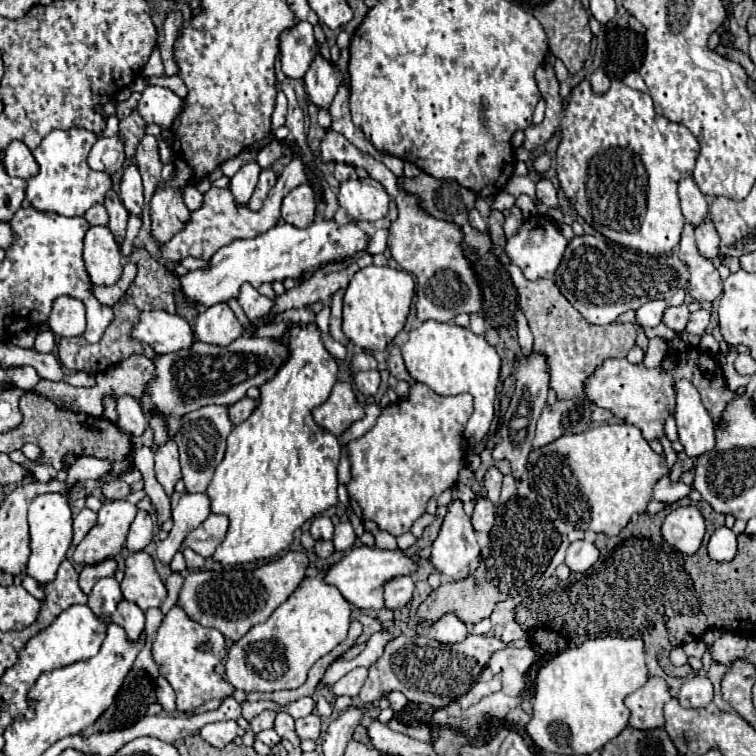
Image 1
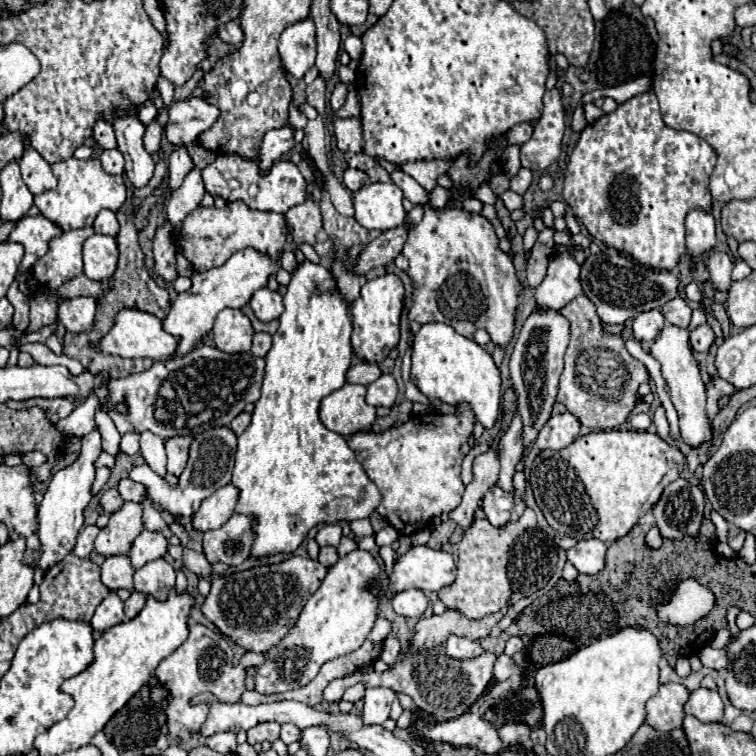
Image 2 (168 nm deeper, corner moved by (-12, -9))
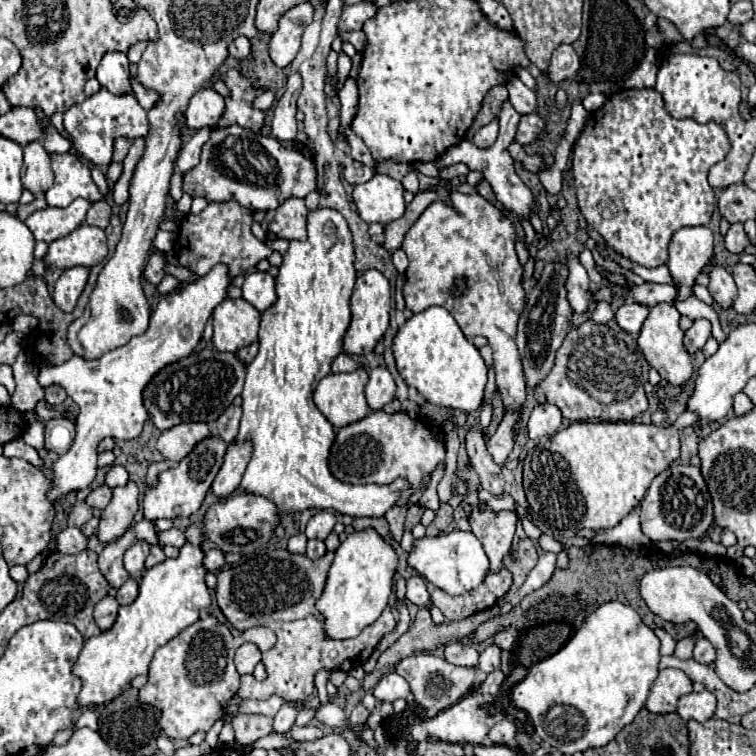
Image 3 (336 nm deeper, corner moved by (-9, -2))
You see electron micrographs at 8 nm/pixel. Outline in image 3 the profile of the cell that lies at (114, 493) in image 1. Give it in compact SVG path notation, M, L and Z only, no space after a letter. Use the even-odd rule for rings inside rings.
M99 486L99 488L95 488L89 496L87 496L87 506L91 506L91 508L97 508L97 510L103 510L107 504L109 504L109 500L111 500L111 490L107 488L107 486Z

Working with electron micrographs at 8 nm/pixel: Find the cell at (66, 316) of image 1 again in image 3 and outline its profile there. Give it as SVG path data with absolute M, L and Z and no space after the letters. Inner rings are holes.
M73 266L63 270L53 288L53 300L63 312L71 312L87 284L89 270L85 266Z

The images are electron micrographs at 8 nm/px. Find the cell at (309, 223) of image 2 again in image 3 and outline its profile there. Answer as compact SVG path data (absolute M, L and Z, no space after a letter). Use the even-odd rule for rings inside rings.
M289 198L279 208L265 214L263 228L285 240L305 240L307 236L307 206L301 198Z

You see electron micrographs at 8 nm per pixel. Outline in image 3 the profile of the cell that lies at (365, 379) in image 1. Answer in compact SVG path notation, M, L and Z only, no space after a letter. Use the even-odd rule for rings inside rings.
M387 368L369 370L369 382L365 386L365 396L373 412L383 410L383 406L395 398L395 382Z

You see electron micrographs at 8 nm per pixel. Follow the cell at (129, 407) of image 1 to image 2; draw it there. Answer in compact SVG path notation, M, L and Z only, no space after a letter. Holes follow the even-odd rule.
M152 431L140 433L140 451L150 465L154 473L160 477L166 477L166 453L164 453L164 441L158 435L152 435Z

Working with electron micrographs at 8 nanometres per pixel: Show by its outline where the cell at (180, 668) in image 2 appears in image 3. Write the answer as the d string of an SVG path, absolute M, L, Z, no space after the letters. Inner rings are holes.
M205 616L157 648L149 668L149 680L139 690L139 700L155 704L161 710L159 726L169 738L187 740L197 730L207 732L219 720L221 704L239 690L233 654L243 642L245 636L235 638L215 616Z

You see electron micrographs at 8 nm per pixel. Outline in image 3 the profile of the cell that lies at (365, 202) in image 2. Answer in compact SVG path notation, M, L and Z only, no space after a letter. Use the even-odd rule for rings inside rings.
M375 174L369 182L355 186L353 202L365 222L389 224L405 212L403 192L405 188L399 180L385 174Z

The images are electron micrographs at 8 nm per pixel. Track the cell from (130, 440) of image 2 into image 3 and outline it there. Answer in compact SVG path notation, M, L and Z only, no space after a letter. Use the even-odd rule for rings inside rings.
M217 264L207 276L199 278L195 284L185 284L181 292L169 294L159 300L155 312L151 314L151 322L145 334L135 336L129 344L103 354L99 360L85 360L81 356L73 356L71 360L55 366L55 364L41 364L39 372L35 366L35 376L41 386L61 384L67 394L79 406L79 420L77 436L73 446L65 456L61 456L53 464L53 488L47 494L51 500L63 498L71 490L87 488L95 474L97 474L97 444L103 438L111 437L115 440L130 440L141 434L141 428L149 416L143 404L143 390L147 388L149 380L167 364L183 360L193 352L199 344L205 324L213 312L213 308L225 300L227 286L229 286L227 268Z

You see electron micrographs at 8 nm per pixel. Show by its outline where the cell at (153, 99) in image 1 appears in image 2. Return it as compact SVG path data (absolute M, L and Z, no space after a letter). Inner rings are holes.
M204 99L174 101L168 107L168 123L164 127L166 139L172 145L192 145L200 133L210 129L220 111Z

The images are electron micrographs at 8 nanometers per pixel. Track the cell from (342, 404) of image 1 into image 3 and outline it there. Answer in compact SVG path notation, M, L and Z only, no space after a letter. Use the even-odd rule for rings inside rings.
M359 366L353 372L327 374L319 382L313 396L315 404L335 428L357 422L369 414L369 406L365 400L367 380L367 370Z

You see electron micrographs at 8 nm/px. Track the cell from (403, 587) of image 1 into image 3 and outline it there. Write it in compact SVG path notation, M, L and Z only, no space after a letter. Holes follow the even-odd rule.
M413 574L407 580L407 600L411 600L413 604L417 604L421 608L431 608L433 606L431 594L429 594L429 588L427 588L427 580L423 576Z

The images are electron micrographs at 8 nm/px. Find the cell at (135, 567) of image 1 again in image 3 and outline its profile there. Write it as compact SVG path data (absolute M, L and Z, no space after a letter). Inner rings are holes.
M153 544L153 546L151 546L151 552L149 552L147 560L145 560L145 568L153 568L155 564L159 564L159 562L163 562L163 560L165 560L165 554L163 554L161 546L159 546L159 544Z

